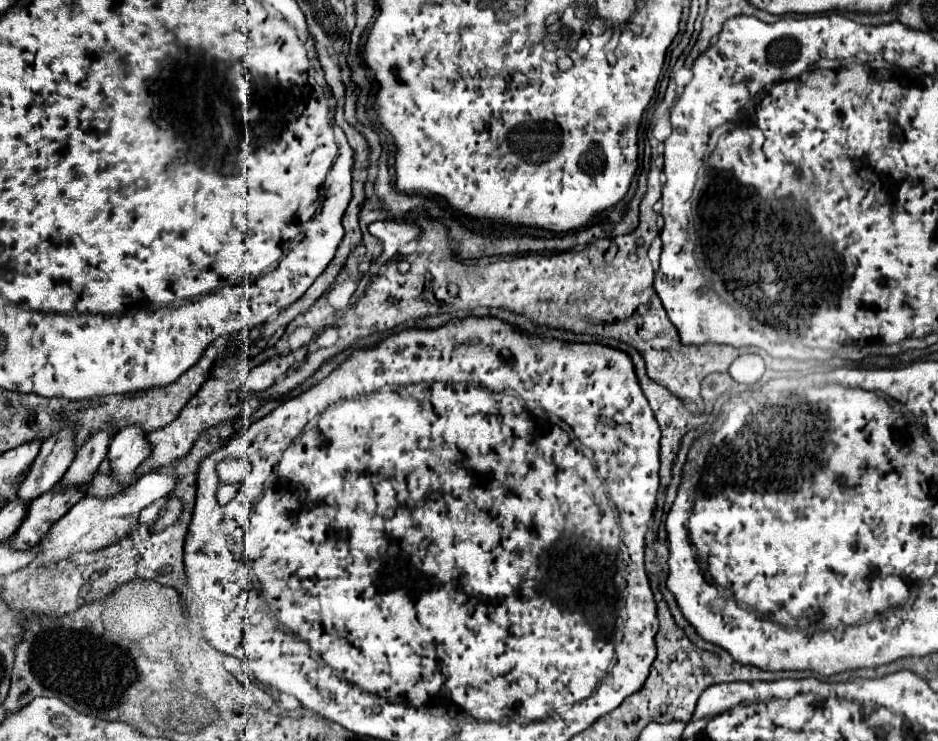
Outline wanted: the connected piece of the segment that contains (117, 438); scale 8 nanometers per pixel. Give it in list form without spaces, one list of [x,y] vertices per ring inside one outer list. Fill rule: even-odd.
[[[140,426],[122,428],[114,434],[108,448],[112,476],[116,476],[124,484],[130,484],[134,470],[148,458],[148,454],[150,444],[146,440],[146,434],[140,432]]]

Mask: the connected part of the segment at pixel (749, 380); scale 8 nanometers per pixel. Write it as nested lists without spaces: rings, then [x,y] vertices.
[[[744,354],[738,356],[734,360],[734,364],[730,366],[730,376],[746,386],[754,386],[756,382],[760,382],[760,378],[764,376],[764,360],[758,354]]]

